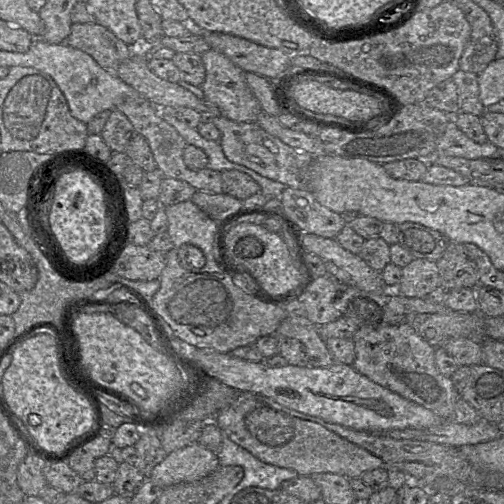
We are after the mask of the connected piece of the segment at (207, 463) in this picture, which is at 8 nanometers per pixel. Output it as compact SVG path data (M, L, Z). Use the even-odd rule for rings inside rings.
M194 443L167 454L163 461L152 469L147 479L164 489L176 484L198 481L219 466L215 452Z

